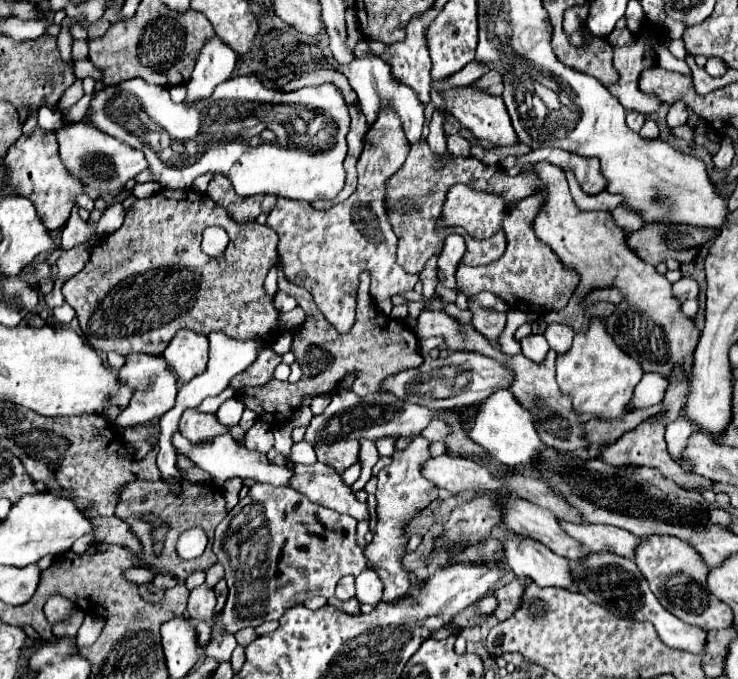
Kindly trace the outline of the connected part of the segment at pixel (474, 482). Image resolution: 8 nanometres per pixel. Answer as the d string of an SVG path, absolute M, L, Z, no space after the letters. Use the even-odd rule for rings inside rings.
M431 457L421 465L425 479L433 481L439 489L447 489L451 495L461 491L495 491L503 489L503 483L489 475L489 469L465 457Z

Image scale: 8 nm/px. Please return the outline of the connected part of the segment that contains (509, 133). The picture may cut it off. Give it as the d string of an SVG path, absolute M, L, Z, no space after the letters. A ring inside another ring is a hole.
M455 87L451 91L439 93L439 91L431 91L431 101L433 105L437 105L437 109L445 109L447 113L455 115L461 123L461 127L469 129L473 133L473 137L483 143L483 145L493 145L493 147L507 147L507 145L517 145L519 139L515 135L515 129L511 125L507 107L503 103L501 97L493 97L489 93L483 91L475 91L471 87Z

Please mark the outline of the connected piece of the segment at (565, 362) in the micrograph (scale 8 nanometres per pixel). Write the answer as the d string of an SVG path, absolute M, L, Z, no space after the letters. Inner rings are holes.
M593 317L585 333L577 333L567 353L557 355L557 385L573 403L577 415L591 413L601 421L617 421L629 413L635 385L643 377L643 367L631 355L621 351L601 317Z

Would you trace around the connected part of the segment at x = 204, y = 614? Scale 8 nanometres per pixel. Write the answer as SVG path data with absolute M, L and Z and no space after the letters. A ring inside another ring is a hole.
M201 585L201 587L195 587L191 591L187 615L191 619L201 619L201 621L213 619L213 615L215 615L215 595L213 595L211 587Z

